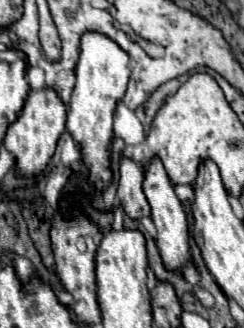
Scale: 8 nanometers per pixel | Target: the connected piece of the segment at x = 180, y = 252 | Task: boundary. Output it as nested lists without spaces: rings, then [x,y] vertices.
[[[150,162],[150,166],[146,166],[146,174],[144,174],[144,194],[150,202],[152,208],[152,220],[156,224],[158,230],[158,250],[160,256],[164,260],[166,270],[176,270],[182,272],[186,264],[192,262],[192,254],[190,254],[190,242],[188,242],[188,220],[186,220],[186,212],[182,202],[178,200],[174,186],[170,182],[170,178],[166,178],[166,170],[162,170],[160,162]]]

